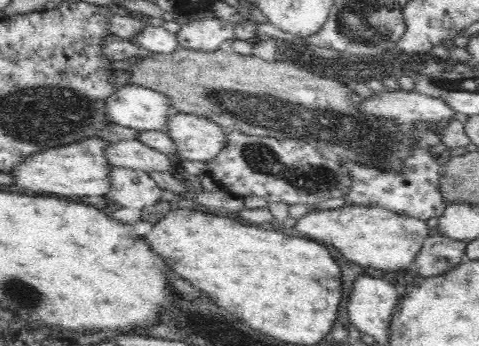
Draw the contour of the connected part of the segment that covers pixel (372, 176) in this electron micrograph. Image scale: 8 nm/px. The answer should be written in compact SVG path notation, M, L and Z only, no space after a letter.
M426 148L416 150L413 158L407 163L409 164L404 175L350 163L348 166L351 169L353 184L352 191L345 195L345 200L356 205L382 205L400 215L418 217L426 221L430 218L440 218L447 207L441 190L442 167Z

